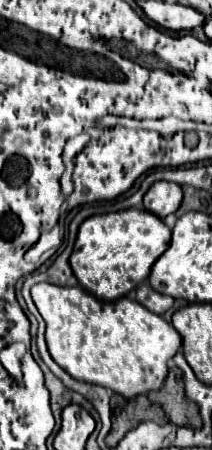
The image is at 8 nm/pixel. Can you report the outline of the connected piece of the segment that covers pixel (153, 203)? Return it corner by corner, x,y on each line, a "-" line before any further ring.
156,181
144,195
146,211
156,213
158,217
166,217
174,213
182,203
182,187
178,183

